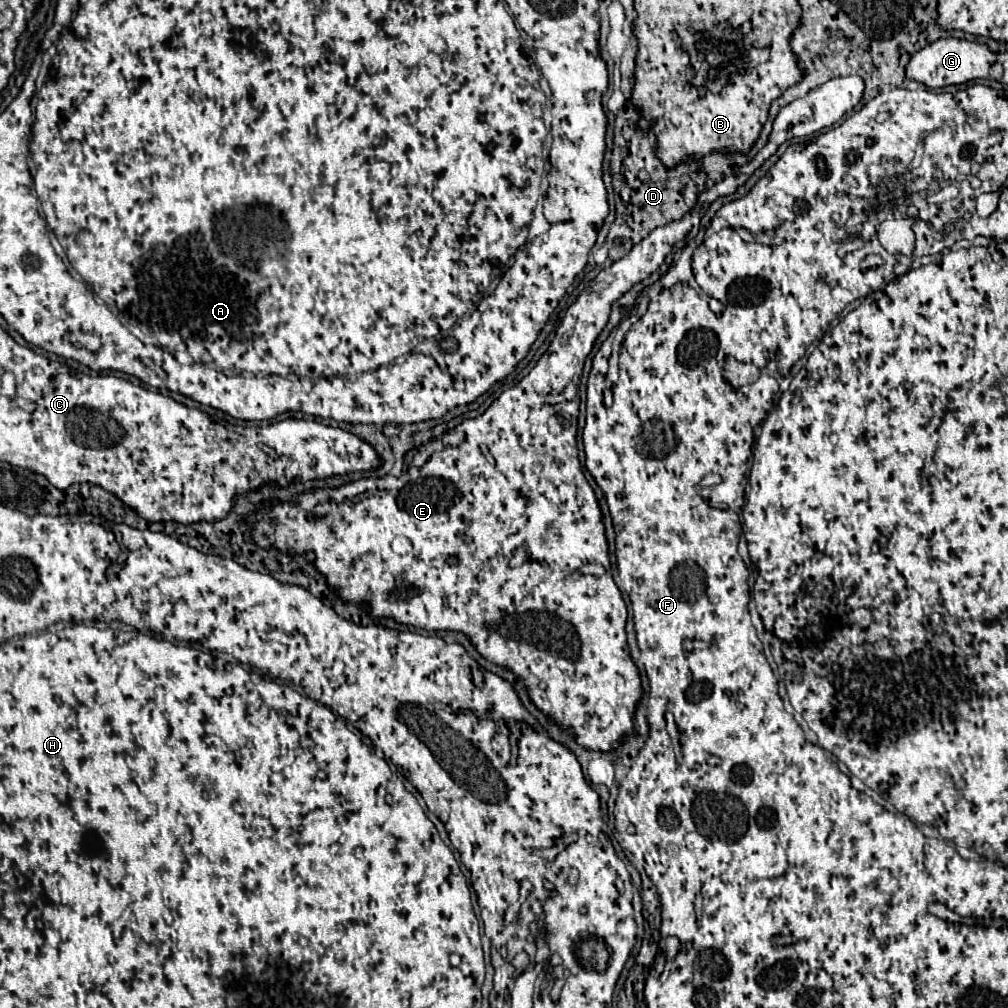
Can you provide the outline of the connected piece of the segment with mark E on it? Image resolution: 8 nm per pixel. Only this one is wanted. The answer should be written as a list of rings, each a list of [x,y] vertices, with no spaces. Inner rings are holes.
[[[681,219],[679,221],[671,221],[663,227],[655,227],[641,243],[637,243],[625,259],[615,261],[611,267],[603,269],[591,283],[589,287],[577,297],[577,301],[567,309],[565,319],[561,321],[561,325],[555,331],[555,339],[551,341],[549,349],[543,353],[543,357],[537,361],[537,365],[531,369],[531,373],[527,377],[523,377],[515,387],[507,389],[497,401],[493,401],[493,405],[479,415],[477,419],[469,419],[463,421],[457,427],[457,435],[465,435],[461,443],[457,445],[449,445],[439,453],[433,453],[429,457],[429,461],[421,467],[407,467],[403,471],[401,477],[381,477],[381,479],[359,479],[347,485],[341,485],[339,489],[327,489],[329,493],[329,501],[325,505],[315,506],[313,512],[297,513],[295,519],[289,519],[288,514],[292,508],[291,503],[269,503],[269,521],[263,521],[263,517],[259,515],[259,511],[251,517],[251,535],[253,539],[261,545],[261,547],[277,547],[283,553],[305,553],[305,551],[313,551],[317,555],[317,569],[327,577],[329,587],[341,595],[343,601],[351,601],[351,603],[365,603],[369,605],[369,613],[373,617],[393,617],[399,623],[405,625],[413,625],[425,631],[435,631],[435,629],[451,629],[451,631],[463,631],[473,645],[477,647],[477,651],[489,659],[495,665],[507,667],[511,669],[515,675],[519,675],[525,685],[527,691],[533,699],[533,703],[547,713],[561,729],[573,729],[575,739],[579,745],[587,747],[587,749],[595,749],[595,751],[609,751],[613,747],[617,747],[617,741],[621,735],[631,733],[633,729],[633,713],[635,707],[641,699],[641,681],[639,681],[639,671],[635,667],[635,663],[631,661],[631,655],[627,651],[627,637],[625,637],[625,621],[627,621],[627,609],[625,609],[625,601],[615,585],[615,581],[611,579],[609,573],[609,555],[607,555],[607,537],[605,537],[605,527],[603,527],[603,513],[599,509],[597,497],[591,489],[591,485],[587,483],[583,471],[581,471],[581,463],[578,459],[577,448],[577,415],[579,415],[579,397],[577,393],[567,393],[565,389],[581,375],[583,371],[583,363],[587,359],[587,355],[593,349],[593,343],[597,339],[597,335],[603,331],[603,327],[607,325],[609,313],[611,313],[611,303],[617,301],[621,295],[625,295],[633,285],[631,283],[639,283],[643,279],[647,279],[651,273],[655,273],[659,269],[659,263],[665,261],[667,253],[673,249],[673,245],[677,241],[681,241],[687,233],[691,231],[691,227],[681,227]],[[557,413],[565,413],[565,423],[569,423],[567,427],[563,427],[561,433],[551,433],[549,431],[549,419]],[[395,537],[407,537],[411,541],[411,551],[405,555],[399,555],[391,549],[391,541]],[[525,547],[525,561],[519,567],[511,567],[511,557],[513,551]],[[451,555],[457,557],[457,563],[451,559]],[[457,575],[475,575],[475,583],[439,583],[439,581],[449,581],[455,579]],[[541,681],[549,681],[547,687]]]

